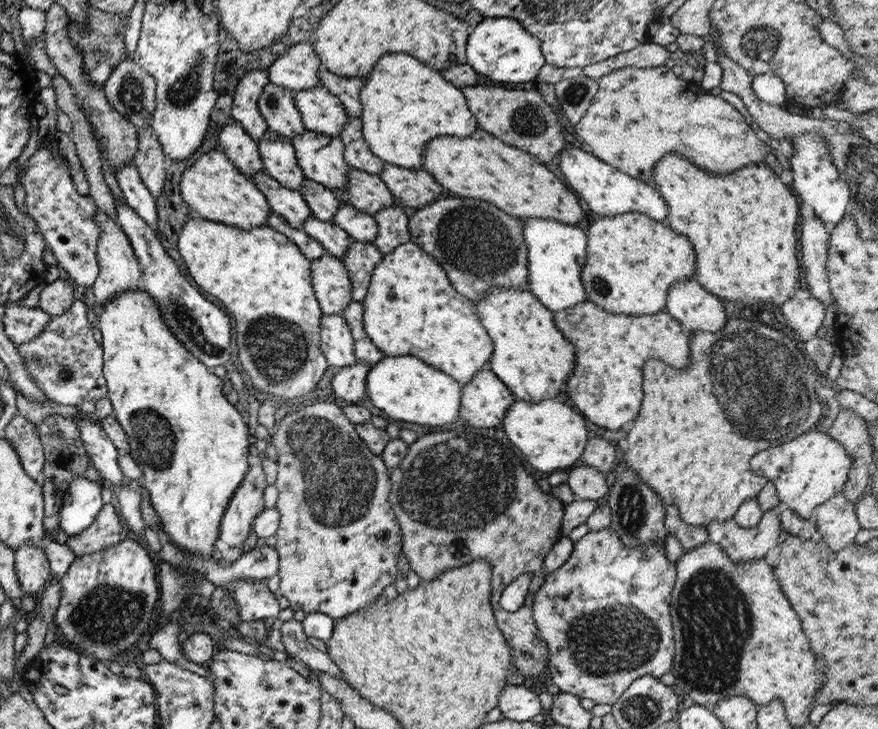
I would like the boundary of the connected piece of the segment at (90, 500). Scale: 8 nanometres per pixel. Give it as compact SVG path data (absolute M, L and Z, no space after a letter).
M74 476L70 481L58 512L60 528L67 536L85 531L93 522L103 504L99 493L103 485L84 476Z

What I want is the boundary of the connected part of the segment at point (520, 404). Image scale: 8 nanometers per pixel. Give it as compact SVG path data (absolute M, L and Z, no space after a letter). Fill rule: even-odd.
M513 400L501 422L501 430L525 460L539 472L559 472L573 466L587 439L585 420L559 400L542 400L534 403Z

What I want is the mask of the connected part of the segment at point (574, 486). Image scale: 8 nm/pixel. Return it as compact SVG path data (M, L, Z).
M581 465L568 472L567 486L577 499L594 500L608 493L608 478L594 468Z

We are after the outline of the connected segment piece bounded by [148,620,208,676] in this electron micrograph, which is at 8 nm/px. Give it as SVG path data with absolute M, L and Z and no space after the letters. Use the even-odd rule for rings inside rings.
M181 620L173 622L173 624L165 624L151 636L148 646L155 648L167 662L172 662L174 665L183 668L183 670L197 673L199 676L205 676L208 673L207 665L190 664L183 656L181 648L179 648L177 636L181 632L181 626L183 626Z

